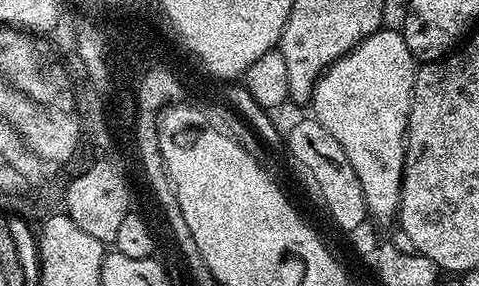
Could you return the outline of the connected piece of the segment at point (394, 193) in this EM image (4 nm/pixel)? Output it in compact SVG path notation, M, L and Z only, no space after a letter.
M382 28L333 63L313 89L312 117L335 136L347 160L351 160L363 188L368 217L377 224L392 218L394 221L401 208L409 105L418 65L411 48L407 48L404 33Z

